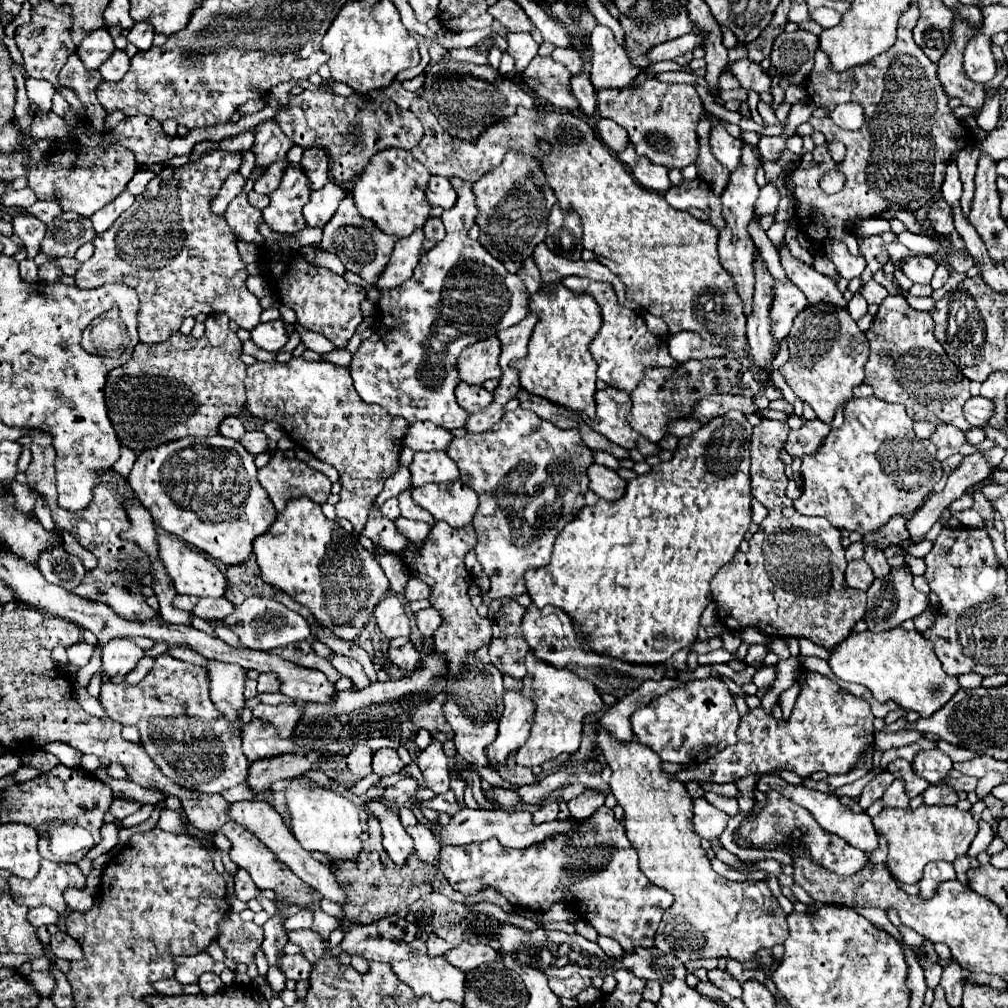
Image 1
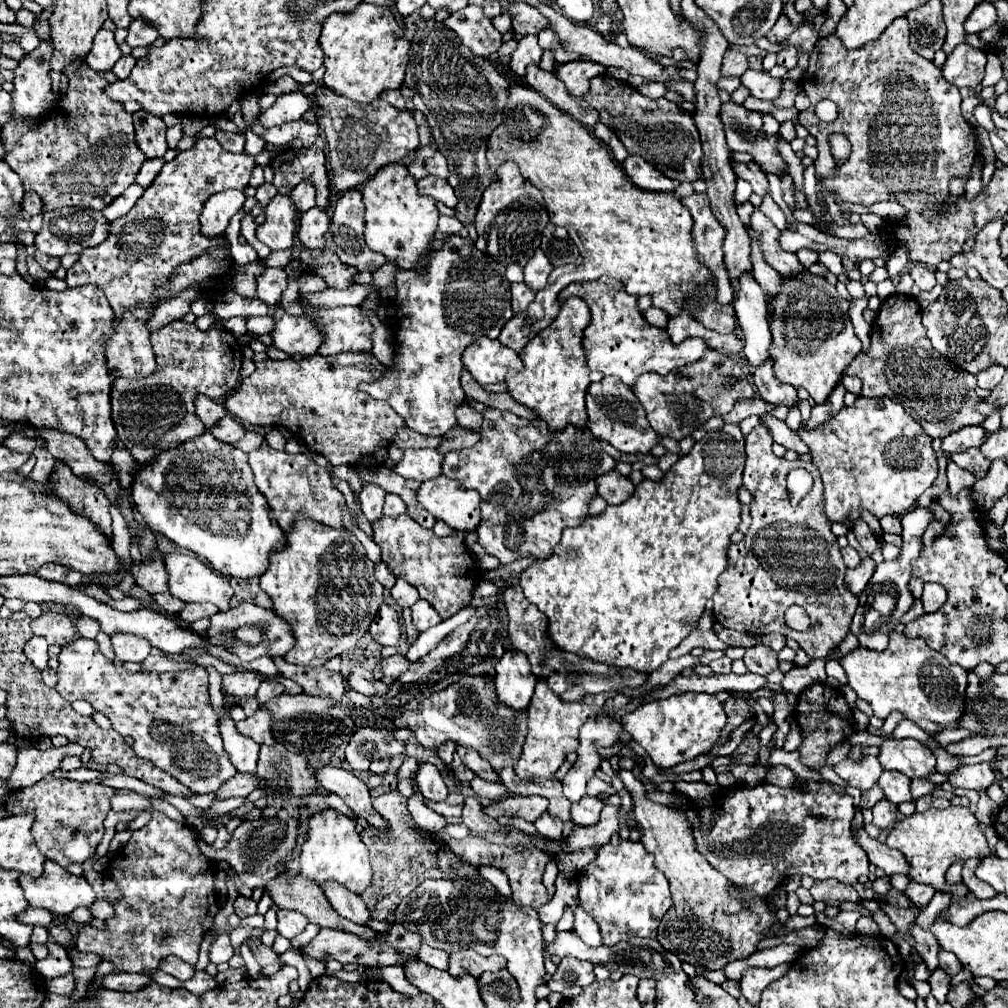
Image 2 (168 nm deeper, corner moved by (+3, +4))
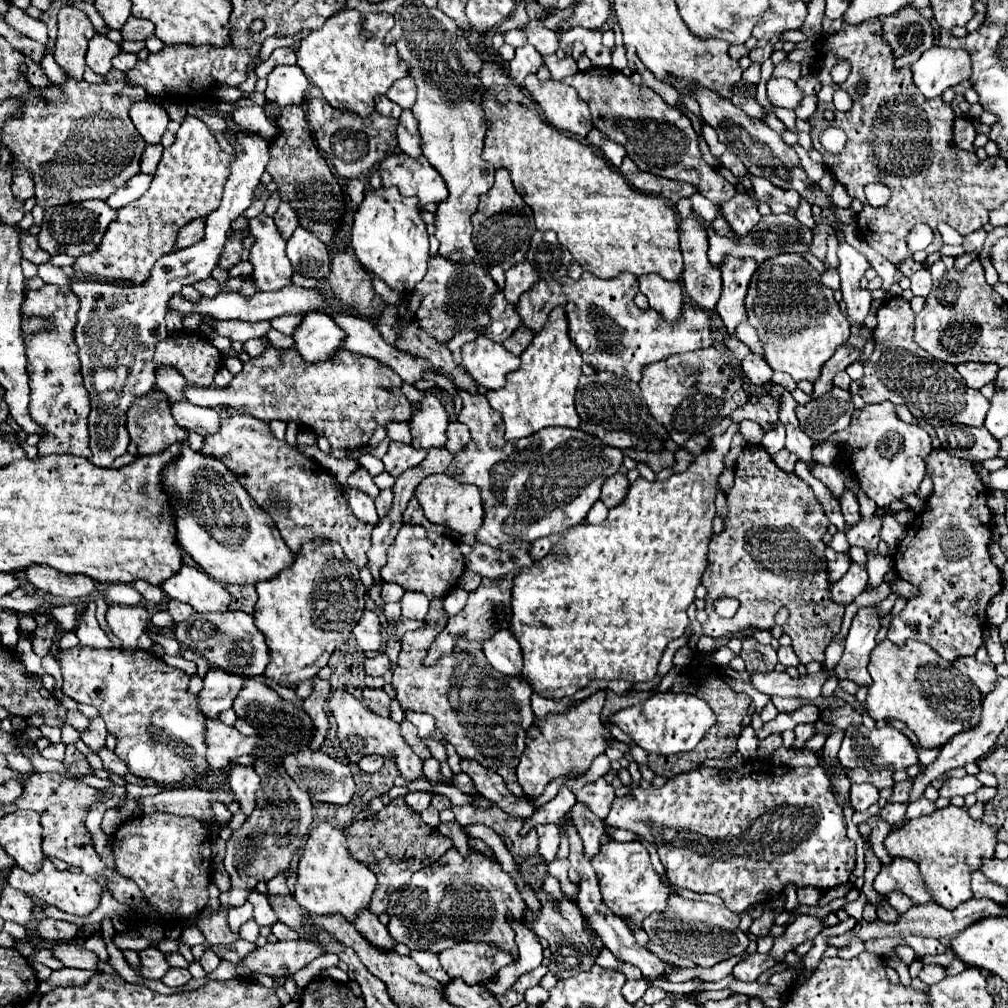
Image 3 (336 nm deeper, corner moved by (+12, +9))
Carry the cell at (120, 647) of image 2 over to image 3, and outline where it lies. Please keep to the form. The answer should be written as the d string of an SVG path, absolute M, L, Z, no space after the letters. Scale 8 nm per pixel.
M112 604L108 608L106 620L112 632L122 640L122 648L136 648L138 636L148 626L148 610L144 606L122 606Z

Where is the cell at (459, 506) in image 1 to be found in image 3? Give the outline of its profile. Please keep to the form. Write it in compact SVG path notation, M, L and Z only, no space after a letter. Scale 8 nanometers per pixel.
M432 474L420 482L420 486L416 488L416 498L424 510L424 516L432 524L446 526L446 528L460 532L460 534L476 532L482 526L484 506L482 506L480 490L474 484L456 482L454 478L450 478L446 474Z

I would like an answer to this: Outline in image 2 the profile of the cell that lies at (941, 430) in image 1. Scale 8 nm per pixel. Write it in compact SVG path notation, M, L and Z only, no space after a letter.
M965 427L959 429L957 433L951 433L943 439L943 451L955 453L955 451L965 451L969 447L979 447L983 443L985 429L983 427Z

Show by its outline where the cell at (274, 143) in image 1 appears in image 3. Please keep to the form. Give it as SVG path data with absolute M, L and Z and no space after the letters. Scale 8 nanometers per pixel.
M276 66L268 76L266 100L276 100L280 106L302 104L308 90L308 78L298 66Z

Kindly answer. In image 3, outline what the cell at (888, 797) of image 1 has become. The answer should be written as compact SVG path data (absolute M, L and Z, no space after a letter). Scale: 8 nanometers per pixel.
M872 816L872 818L868 820L868 824L870 824L870 828L872 828L870 842L872 842L874 854L880 858L880 862L882 862L884 866L892 864L892 856L890 856L890 854L886 852L886 848L884 848L884 840L886 840L888 832L892 830L892 826L890 826L890 824L884 824L878 816Z

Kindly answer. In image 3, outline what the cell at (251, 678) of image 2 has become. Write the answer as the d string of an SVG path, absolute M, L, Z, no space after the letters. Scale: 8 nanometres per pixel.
M210 668L204 678L204 688L198 694L200 712L210 720L218 720L220 712L232 708L232 700L238 696L242 684L244 678L220 672L218 668Z

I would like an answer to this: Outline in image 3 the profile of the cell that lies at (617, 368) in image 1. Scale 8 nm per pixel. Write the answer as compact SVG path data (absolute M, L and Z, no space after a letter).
M584 272L580 280L572 284L566 284L564 280L538 280L528 292L524 292L524 296L520 296L516 312L522 318L522 326L536 334L544 326L550 310L564 306L570 340L580 350L582 360L594 370L626 376L632 382L640 382L642 370L652 362L714 344L708 312L686 302L686 320L668 324L656 310L640 310L634 304L634 296L638 291L639 284L634 274L622 272L614 280L600 280L590 272Z

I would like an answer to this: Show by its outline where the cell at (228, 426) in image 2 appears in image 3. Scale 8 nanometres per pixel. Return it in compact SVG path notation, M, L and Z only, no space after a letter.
M186 400L170 402L170 408L178 426L186 430L194 430L200 436L206 436L208 432L216 432L216 428L220 428L220 416L212 408L194 406L194 404L188 404Z

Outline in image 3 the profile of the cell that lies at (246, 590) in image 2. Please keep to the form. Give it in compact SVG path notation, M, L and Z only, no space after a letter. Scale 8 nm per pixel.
M230 584L228 592L232 594L230 610L242 610L248 614L254 612L254 604L256 604L258 596L256 596L256 588L252 584Z

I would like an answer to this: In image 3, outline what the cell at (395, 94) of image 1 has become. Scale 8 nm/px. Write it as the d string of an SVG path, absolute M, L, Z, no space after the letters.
M376 96L376 112L384 114L384 116L392 116L392 118L400 118L402 108L398 104L394 104L392 100L388 100L386 96Z

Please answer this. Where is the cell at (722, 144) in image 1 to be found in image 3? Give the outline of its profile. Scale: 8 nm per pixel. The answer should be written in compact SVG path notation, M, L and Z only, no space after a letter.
M750 176L750 180L754 184L756 198L766 202L772 208L774 214L788 214L788 212L794 212L800 206L798 192L776 188L774 184L768 184L768 180L758 178L758 176Z

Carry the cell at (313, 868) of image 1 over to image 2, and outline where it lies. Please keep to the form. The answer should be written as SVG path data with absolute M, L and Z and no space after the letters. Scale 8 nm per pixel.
M325 881L321 885L321 891L325 893L329 903L341 917L355 921L355 923L363 923L363 925L371 919L363 899L357 893L345 889L345 885L339 885L337 881Z

